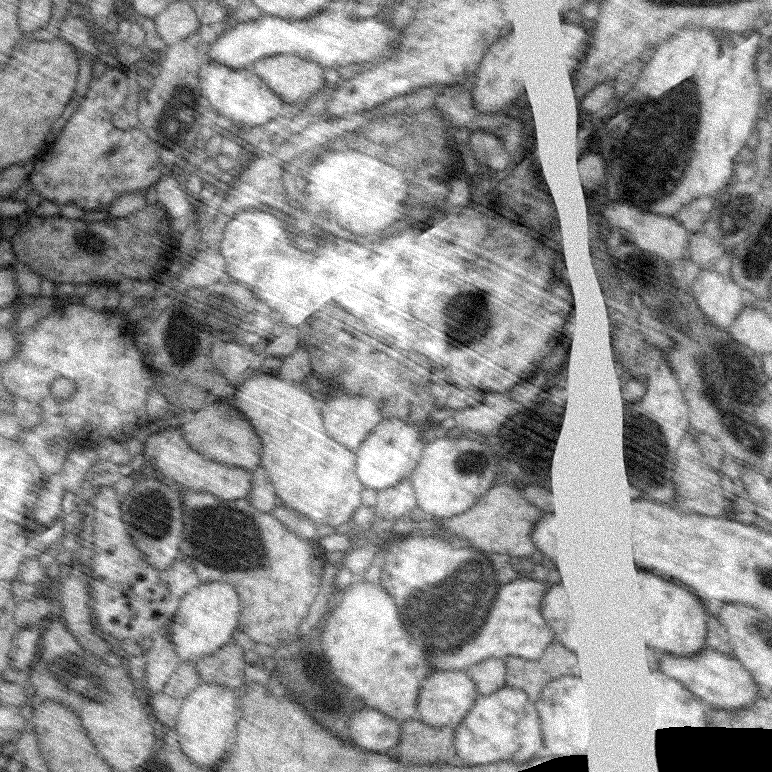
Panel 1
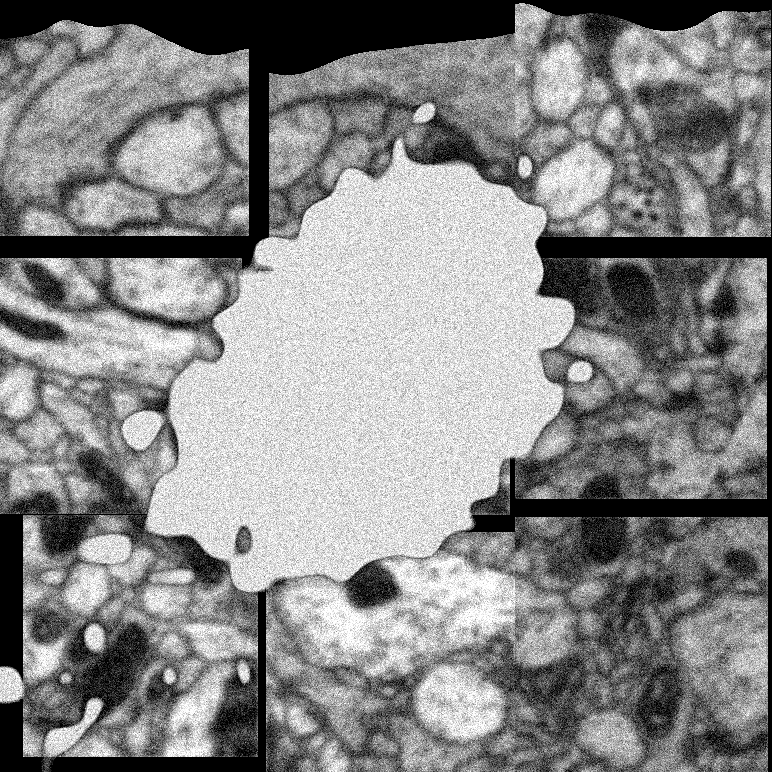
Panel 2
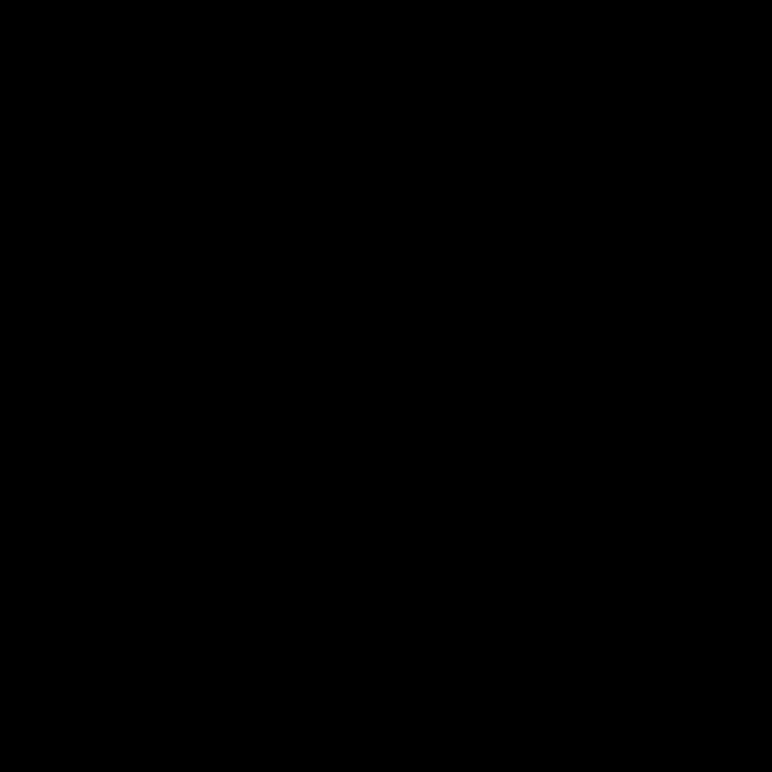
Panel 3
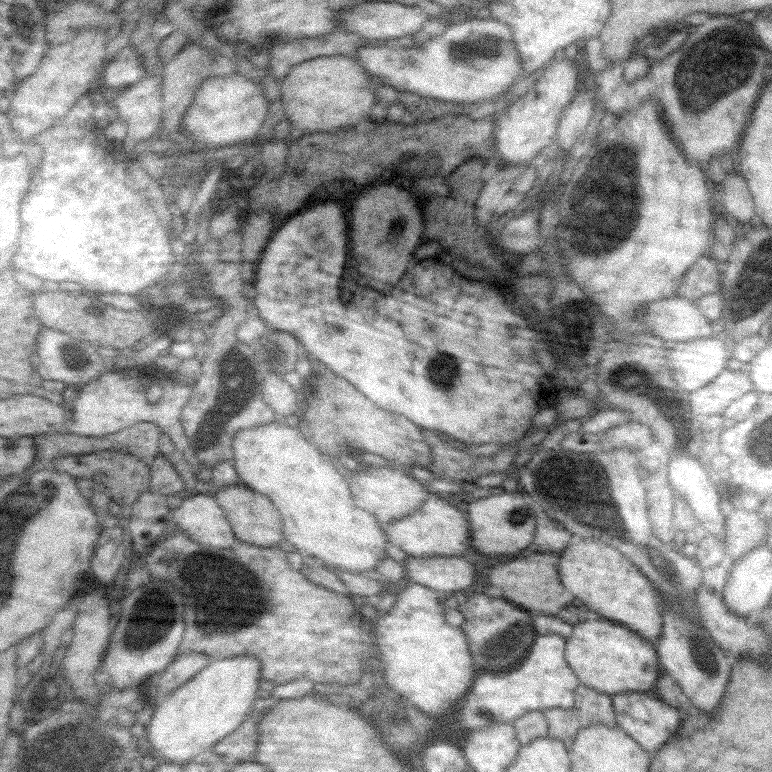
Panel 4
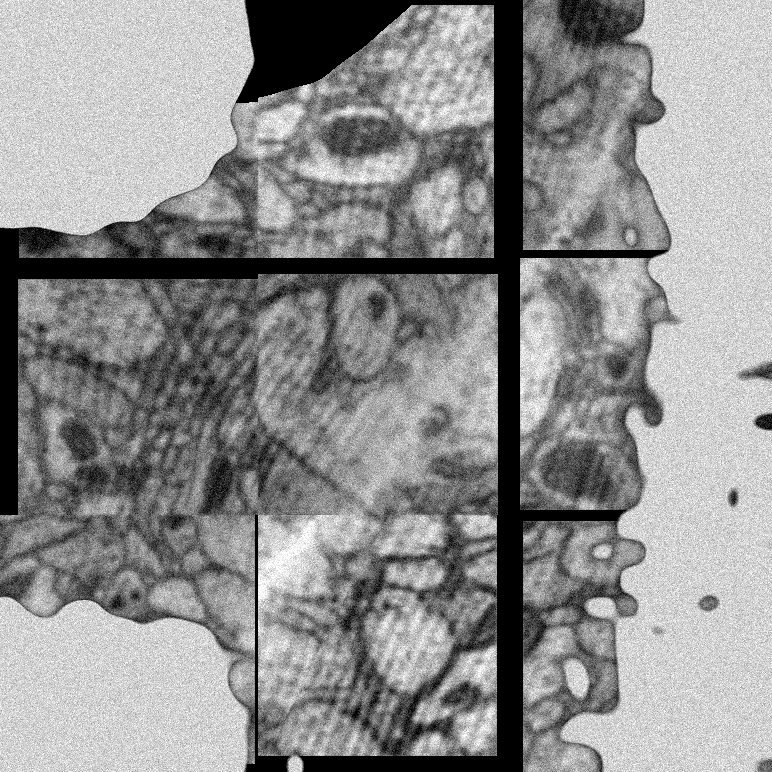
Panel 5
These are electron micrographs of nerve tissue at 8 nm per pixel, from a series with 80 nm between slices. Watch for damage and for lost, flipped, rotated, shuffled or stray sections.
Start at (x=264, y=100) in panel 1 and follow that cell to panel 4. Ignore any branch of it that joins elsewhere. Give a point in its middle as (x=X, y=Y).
(x=222, y=111)

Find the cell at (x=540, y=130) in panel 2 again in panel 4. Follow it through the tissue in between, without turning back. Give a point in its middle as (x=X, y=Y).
(x=238, y=747)

